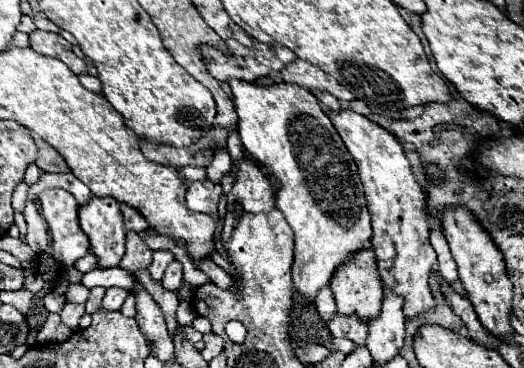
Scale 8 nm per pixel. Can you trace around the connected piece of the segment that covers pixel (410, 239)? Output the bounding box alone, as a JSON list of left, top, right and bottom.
[325,107,437,317]

